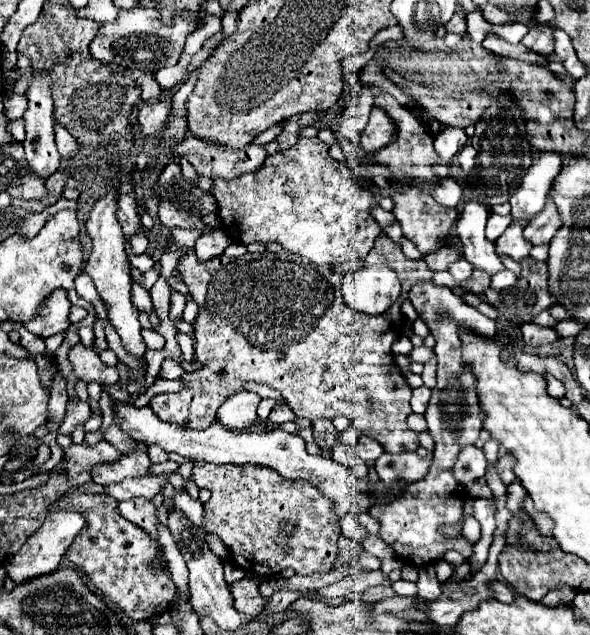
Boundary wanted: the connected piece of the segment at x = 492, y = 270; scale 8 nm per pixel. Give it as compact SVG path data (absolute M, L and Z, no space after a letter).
M469 200L463 204L459 224L457 224L457 236L463 242L463 254L465 260L479 270L485 270L489 276L505 270L505 264L499 256L495 256L495 246L485 238L485 222L489 218L487 206Z

